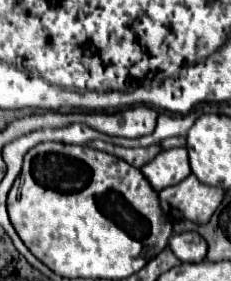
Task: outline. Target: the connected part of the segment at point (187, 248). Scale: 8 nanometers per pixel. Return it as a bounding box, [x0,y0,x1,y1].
[169,232,207,262]

